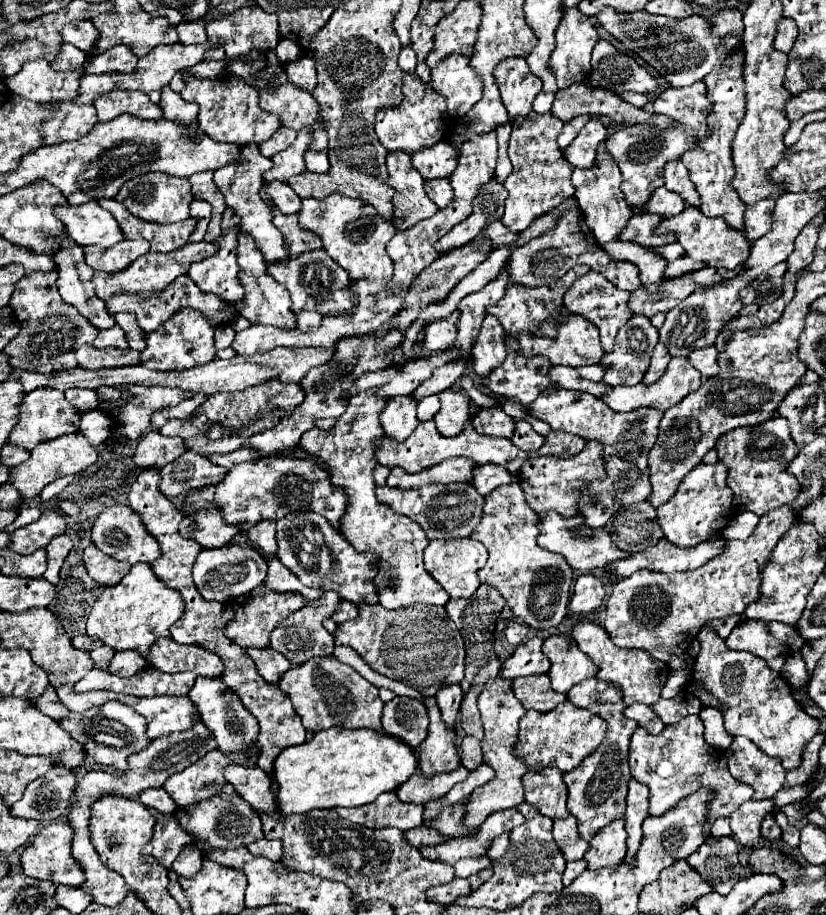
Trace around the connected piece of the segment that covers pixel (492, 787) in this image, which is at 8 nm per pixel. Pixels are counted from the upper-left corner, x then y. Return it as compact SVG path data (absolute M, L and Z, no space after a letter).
M498 674L494 680L488 680L486 688L478 696L478 710L482 714L482 724L484 724L484 738L482 738L484 764L494 768L496 778L486 782L482 788L476 788L476 792L472 792L470 802L466 804L466 814L462 818L462 826L468 830L476 830L492 812L522 804L524 802L522 776L528 772L522 760L514 756L518 722L526 714L526 710L512 692L512 680L506 680L502 674Z

